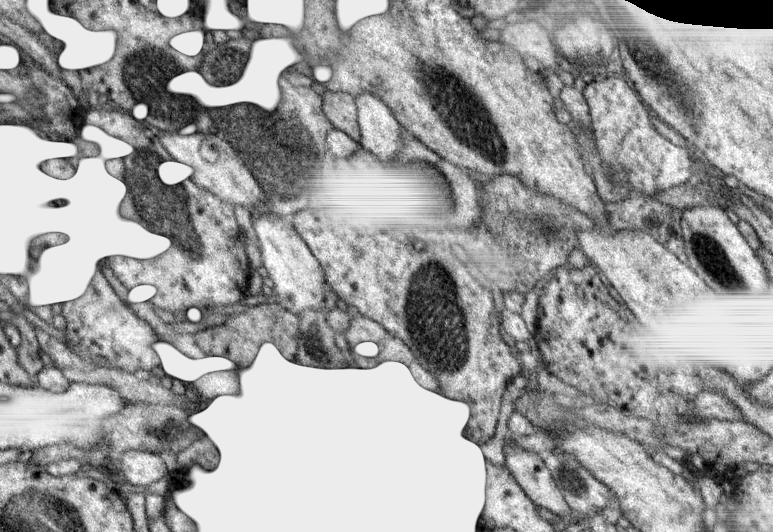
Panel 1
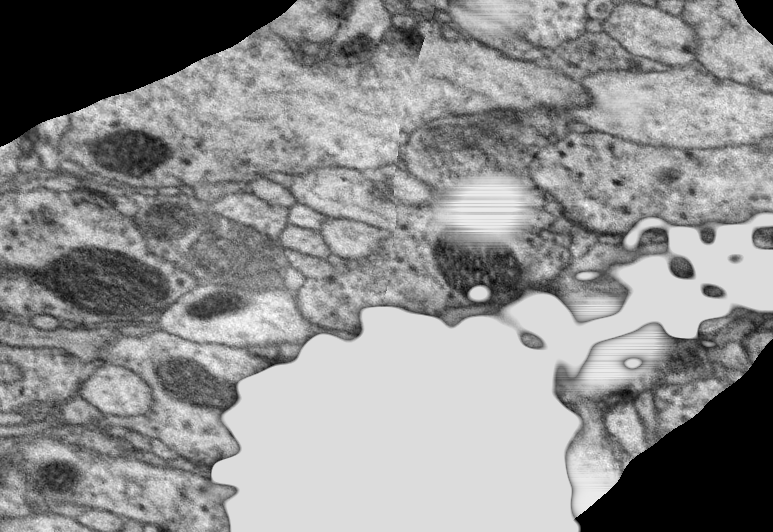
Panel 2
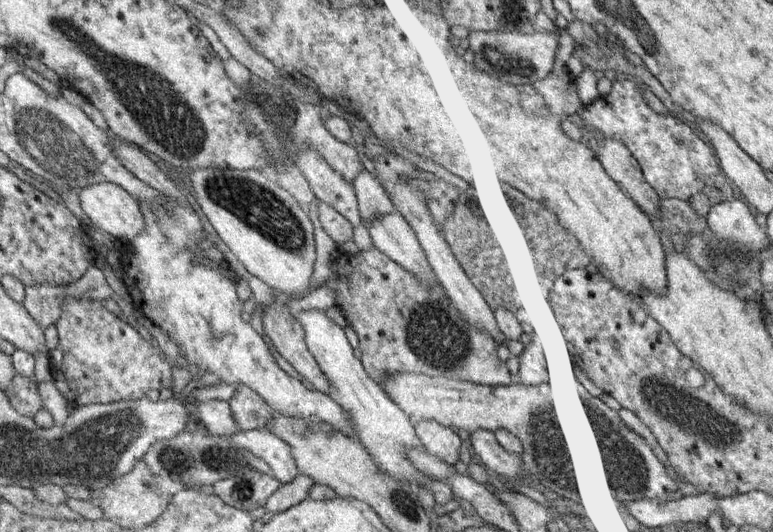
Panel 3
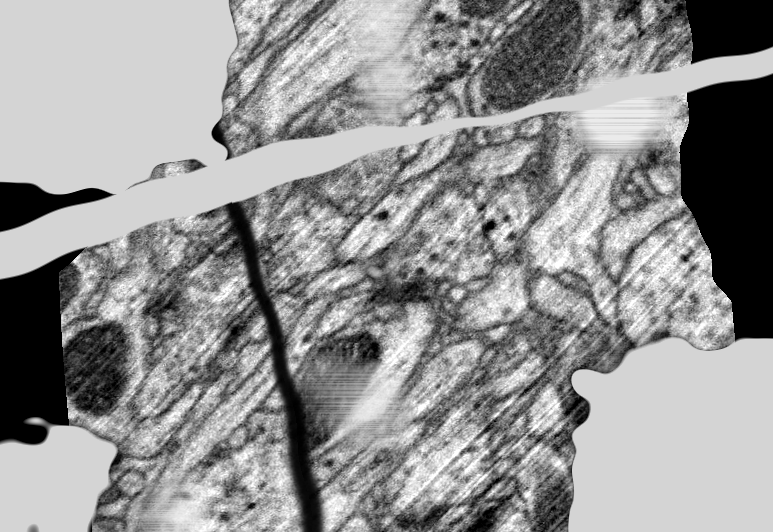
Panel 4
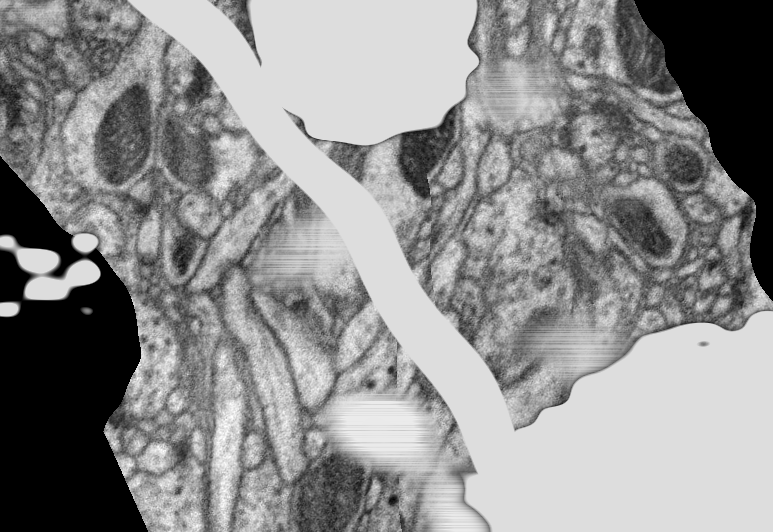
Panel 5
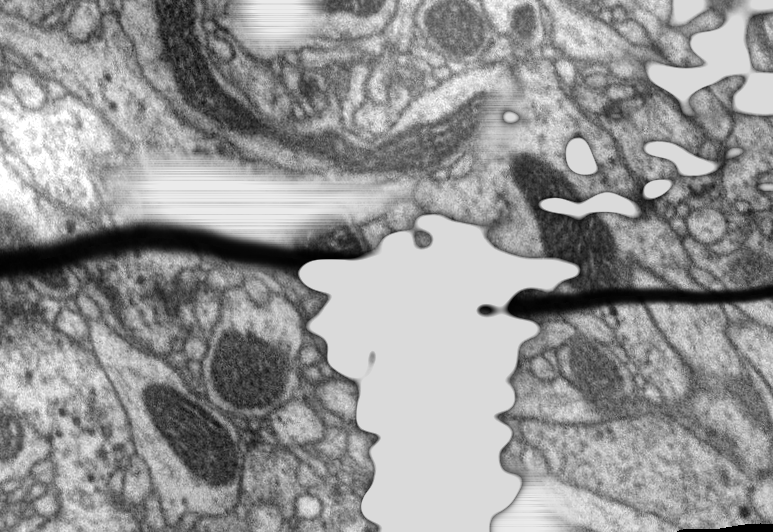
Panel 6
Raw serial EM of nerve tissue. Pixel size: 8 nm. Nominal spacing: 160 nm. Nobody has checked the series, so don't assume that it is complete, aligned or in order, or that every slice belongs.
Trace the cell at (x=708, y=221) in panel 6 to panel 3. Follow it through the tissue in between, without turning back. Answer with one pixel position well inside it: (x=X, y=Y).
(x=732, y=220)

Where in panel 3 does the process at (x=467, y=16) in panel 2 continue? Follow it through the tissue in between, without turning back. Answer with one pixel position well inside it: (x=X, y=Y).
(x=620, y=165)

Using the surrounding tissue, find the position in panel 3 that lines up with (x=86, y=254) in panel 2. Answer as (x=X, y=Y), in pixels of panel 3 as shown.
(x=154, y=72)

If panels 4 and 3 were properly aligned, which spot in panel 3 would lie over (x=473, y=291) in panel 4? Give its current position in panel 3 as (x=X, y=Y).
(x=355, y=363)

